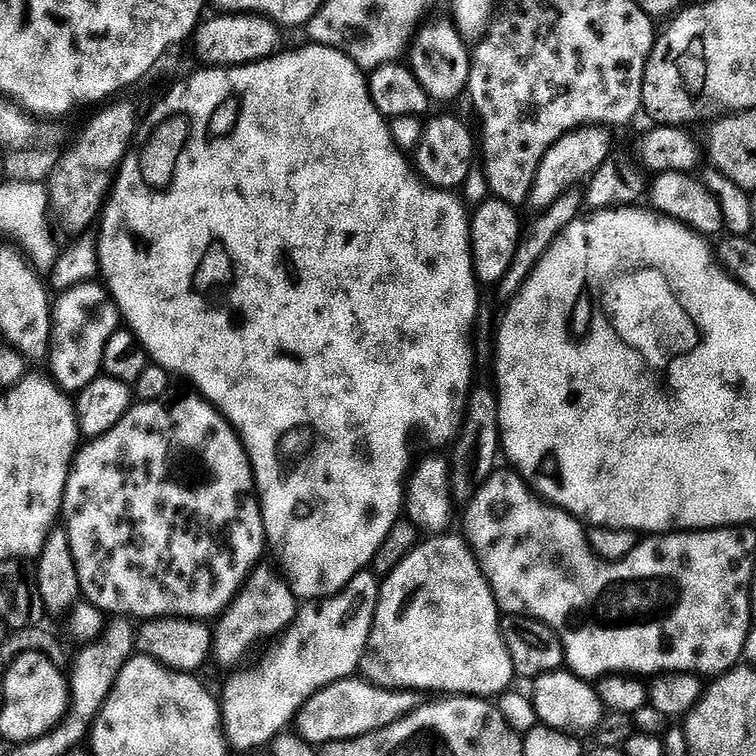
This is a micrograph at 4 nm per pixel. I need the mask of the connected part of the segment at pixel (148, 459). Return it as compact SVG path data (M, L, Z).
M196 394L191 395L172 405L168 405L168 402L133 403L118 426L114 426L104 436L89 439L88 445L85 448L83 445L72 461L68 485L64 491L62 522L69 534L70 550L73 551L83 599L113 617L135 618L143 622L155 620L158 616L187 616L193 620L211 621L211 616L219 617L232 603L237 592L244 587L245 580L251 576L253 568L261 563L260 555L266 552L262 504L258 499L256 477L252 475L252 464L244 451L244 445L231 424L207 400Z

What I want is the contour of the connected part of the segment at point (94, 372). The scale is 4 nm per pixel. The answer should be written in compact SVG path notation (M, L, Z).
M100 282L80 284L57 295L52 309L51 379L68 394L79 394L101 375L106 342L121 327L120 309L112 303L107 287Z

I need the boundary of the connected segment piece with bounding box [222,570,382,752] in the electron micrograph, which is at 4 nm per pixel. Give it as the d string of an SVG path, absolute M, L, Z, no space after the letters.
M365 570L358 573L352 581L336 596L319 602L308 602L299 609L297 619L290 629L283 633L280 645L272 652L265 664L257 666L253 672L240 672L224 688L222 696L222 723L226 740L233 749L248 752L251 748L271 745L277 735L283 733L295 721L300 708L316 692L329 687L332 683L347 680L357 675L363 665L364 654L368 651L368 639L376 618L376 607L380 601L382 580L375 571Z

